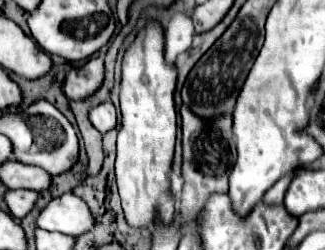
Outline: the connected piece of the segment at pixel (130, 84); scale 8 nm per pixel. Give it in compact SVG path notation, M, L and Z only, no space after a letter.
M149 20L123 54L119 86L121 130L117 136L115 176L125 218L133 228L149 226L157 208L163 222L171 222L175 214L175 198L167 178L175 148L175 84L177 68L165 60L163 26L159 20Z

